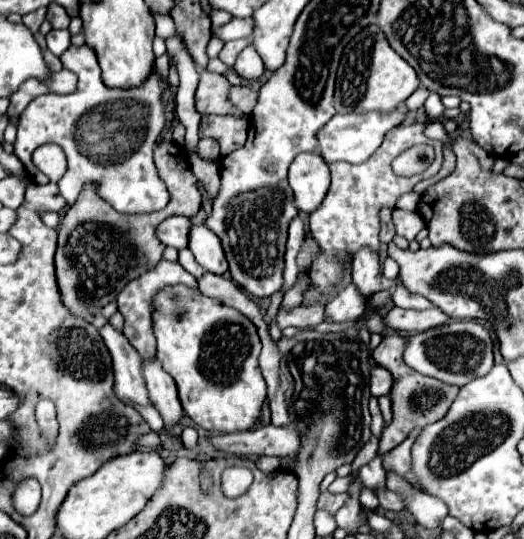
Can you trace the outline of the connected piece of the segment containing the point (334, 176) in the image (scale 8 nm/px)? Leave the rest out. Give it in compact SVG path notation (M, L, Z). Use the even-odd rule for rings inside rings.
M411 123L411 125L397 125L393 127L387 135L385 141L381 143L381 147L361 165L349 165L349 163L337 163L331 165L331 187L329 193L325 197L325 201L319 205L319 209L315 213L309 215L309 231L315 239L315 243L319 245L319 253L315 255L313 263L307 269L307 277L309 277L309 289L303 295L303 305L327 305L331 301L329 293L333 289L333 285L337 285L343 277L343 269L345 265L349 265L353 261L353 255L361 249L361 247L369 247L373 253L379 253L381 249L381 241L379 241L379 229L381 229L381 221L379 221L379 211L383 207L393 209L397 199L405 193L411 193L413 187L423 179L421 175L417 177L397 177L391 169L391 161L397 157L397 153L409 149L409 145L419 145L419 143L429 143L435 147L435 161L433 165L427 169L429 173L437 173L441 169L443 163L443 143L441 141L433 141L429 137L423 135L427 123ZM339 251L347 253L347 259L341 261L337 255Z

